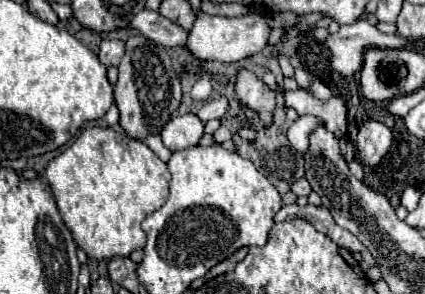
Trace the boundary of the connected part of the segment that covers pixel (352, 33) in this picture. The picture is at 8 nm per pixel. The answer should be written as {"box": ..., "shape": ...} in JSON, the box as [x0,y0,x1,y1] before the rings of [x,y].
{"box":[323,21,405,77],"shape":[[[355,21],[351,25],[343,25],[339,33],[329,35],[323,45],[331,51],[331,65],[345,77],[353,77],[359,71],[359,53],[365,47],[379,47],[379,49],[403,49],[405,39],[401,35],[387,35],[381,33],[377,27],[369,25],[367,21]]]}

